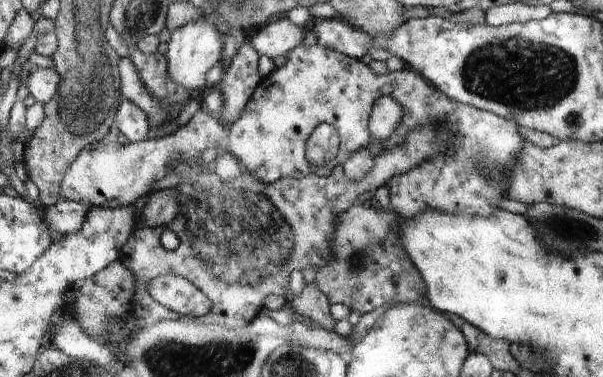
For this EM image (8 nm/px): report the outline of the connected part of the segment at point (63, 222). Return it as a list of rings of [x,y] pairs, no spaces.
[[[62,198],[57,204],[42,209],[47,229],[50,229],[54,237],[81,231],[81,225],[83,225],[90,207],[85,203]]]

